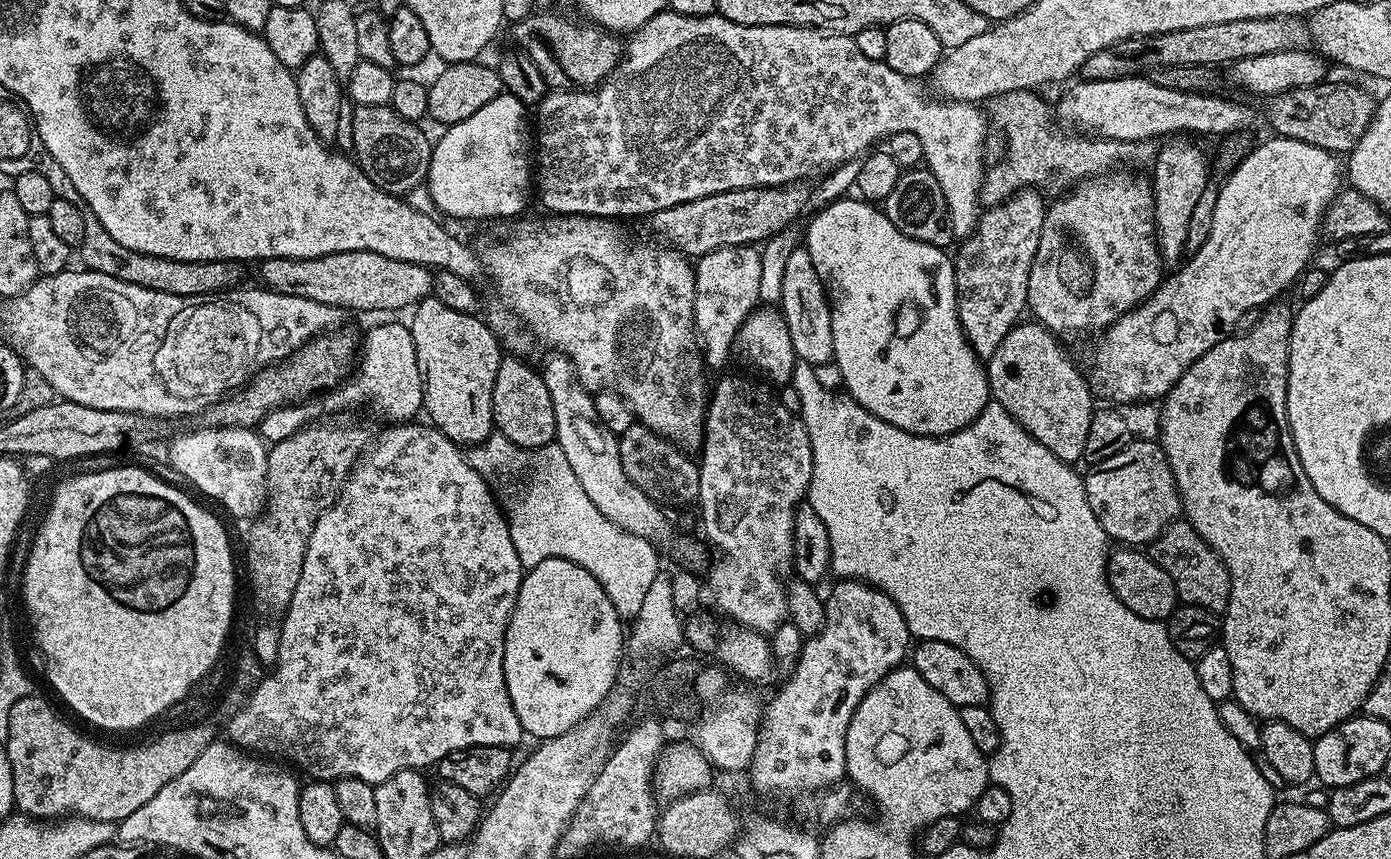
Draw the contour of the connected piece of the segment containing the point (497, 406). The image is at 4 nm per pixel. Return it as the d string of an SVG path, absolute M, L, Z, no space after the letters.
M516 354L501 359L498 374L494 377L492 422L495 431L506 434L508 441L517 448L535 450L555 441L554 402L550 402L550 390L546 390L546 382L539 371L524 360L527 359Z

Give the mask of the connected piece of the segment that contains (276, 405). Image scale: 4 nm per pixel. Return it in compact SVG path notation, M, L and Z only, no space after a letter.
M336 330L331 334L317 336L316 339L303 344L287 360L282 360L267 368L261 368L243 388L233 392L231 396L225 396L223 400L219 400L214 406L207 408L205 412L197 414L194 418L195 423L201 428L244 427L255 429L262 422L262 418L266 418L266 414L270 414L270 410L278 410L287 404L303 402L337 387L349 375L358 356L358 336L344 331Z

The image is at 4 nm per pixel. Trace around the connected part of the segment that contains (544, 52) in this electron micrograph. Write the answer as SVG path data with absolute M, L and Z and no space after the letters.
M540 10L511 25L517 49L526 51L552 90L591 90L616 69L622 55L619 35L591 22L575 24L555 10Z

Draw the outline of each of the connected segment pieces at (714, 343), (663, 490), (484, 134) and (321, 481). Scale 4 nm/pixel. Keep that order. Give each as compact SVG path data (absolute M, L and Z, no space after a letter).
M739 244L719 248L695 261L694 336L698 341L703 363L709 369L722 367L727 362L728 355L733 355L736 335L742 322L746 322L749 314L756 311L761 303L760 251L759 247L751 244Z
M639 422L629 423L628 428L618 439L620 442L618 454L622 458L622 470L626 470L626 478L630 478L630 482L634 482L634 486L638 486L638 490L642 490L642 494L646 494L657 504L667 506L669 509L671 509L670 507L684 508L687 504L695 505L699 501L700 466L693 457L692 460L688 457L691 455L685 454L671 440L665 440L654 430L650 430L645 424Z
M503 91L494 102L486 102L486 106L470 118L449 124L441 131L444 133L440 141L435 141L426 181L428 196L436 203L437 213L445 212L456 220L492 220L495 216L516 216L527 206L528 188L530 192L534 180L534 168L530 163L529 116L529 109L522 101Z
M321 418L298 430L298 434L290 434L290 438L268 448L267 503L251 521L252 533L248 536L248 572L252 575L252 592L268 612L283 614L288 611L290 598L294 598L294 586L298 586L298 578L302 578L302 562L312 527L339 498L362 453L373 443L374 435L370 429L363 428L356 420L340 419L344 418Z

